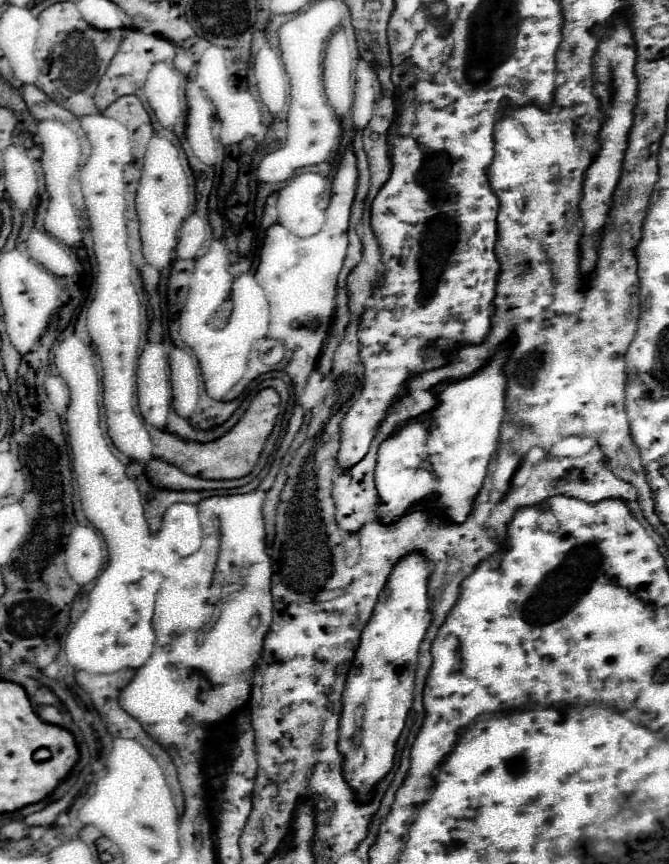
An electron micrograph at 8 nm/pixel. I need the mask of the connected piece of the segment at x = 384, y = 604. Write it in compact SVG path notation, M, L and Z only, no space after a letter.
M421 551L409 553L393 565L371 621L361 633L361 643L347 675L339 723L339 751L343 755L345 779L355 789L357 799L371 797L375 785L393 767L395 743L413 703L417 651L431 619L427 597L429 575L431 567Z

